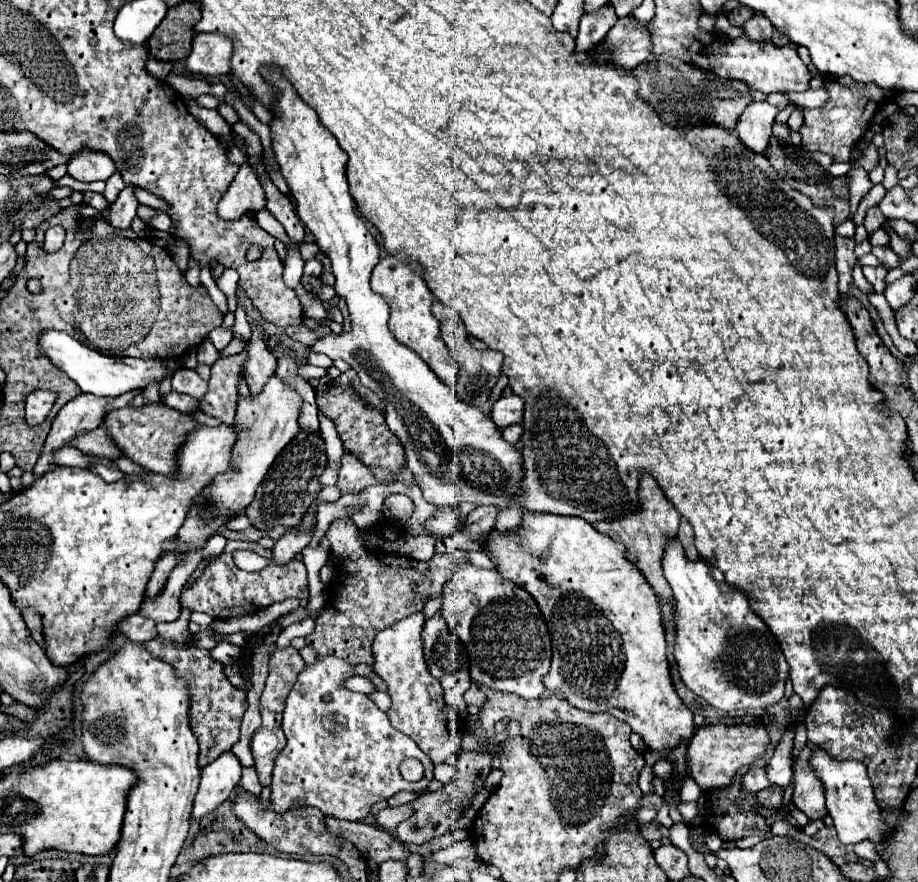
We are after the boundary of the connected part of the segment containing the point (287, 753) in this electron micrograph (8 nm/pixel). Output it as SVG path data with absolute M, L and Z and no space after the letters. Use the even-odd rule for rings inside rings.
M337 657L317 659L313 665L305 667L295 687L291 689L283 713L283 731L287 737L287 745L275 761L271 783L271 807L275 813L283 815L295 807L317 807L329 817L359 821L369 815L373 803L389 799L399 791L423 791L433 779L435 765L427 755L419 753L415 741L395 731L389 725L387 715L367 695L343 689L343 683L347 677L351 677L351 671L353 667L343 659ZM405 757L415 757L423 763L425 775L421 781L409 783L401 777L399 765Z

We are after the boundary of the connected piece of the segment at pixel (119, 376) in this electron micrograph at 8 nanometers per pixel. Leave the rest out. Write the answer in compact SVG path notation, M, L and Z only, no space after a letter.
M61 331L41 333L39 347L53 361L55 367L65 371L81 387L83 393L91 393L91 395L99 395L99 397L119 397L123 393L137 391L137 389L143 391L153 381L161 383L171 373L163 361L157 361L157 359L145 361L145 359L131 359L131 357L107 357L95 349L85 347L83 343L79 343L77 339L73 339L67 333L61 333Z

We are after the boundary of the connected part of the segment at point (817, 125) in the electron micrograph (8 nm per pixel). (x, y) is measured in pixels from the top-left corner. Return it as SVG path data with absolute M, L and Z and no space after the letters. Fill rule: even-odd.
M825 77L823 87L829 93L829 103L821 109L803 109L803 125L799 129L803 145L807 151L821 151L831 155L835 163L851 161L851 149L869 129L881 103L891 99L893 93L883 91L877 85L859 85L857 81L851 81L851 77Z

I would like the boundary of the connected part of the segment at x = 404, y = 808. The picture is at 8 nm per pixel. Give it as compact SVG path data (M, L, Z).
M409 803L399 805L399 807L385 807L383 811L377 813L377 825L387 831L393 831L393 829L397 829L397 825L401 821L405 821L405 817L411 817L411 813L413 813L413 809Z

